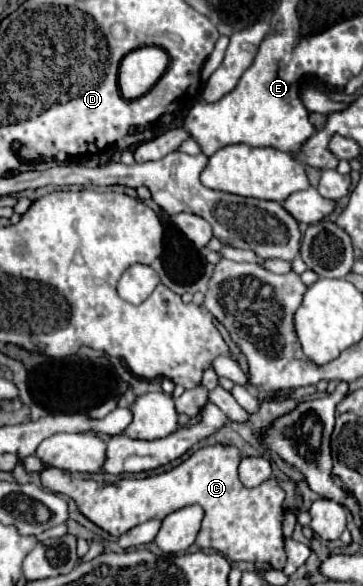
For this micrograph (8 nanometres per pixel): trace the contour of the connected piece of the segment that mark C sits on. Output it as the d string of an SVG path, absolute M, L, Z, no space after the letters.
M217 444L193 452L183 464L173 470L149 478L121 478L117 484L99 484L95 480L73 478L53 466L39 472L39 478L47 490L69 496L87 520L115 538L125 534L129 528L143 524L145 520L161 520L173 510L189 504L199 504L205 512L201 520L203 528L195 540L199 548L215 548L233 562L261 562L281 570L285 566L281 532L285 492L275 478L269 478L255 488L245 488L237 474L239 458L241 456L235 446Z

